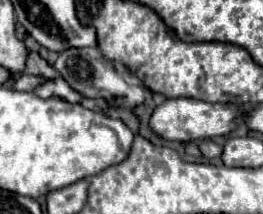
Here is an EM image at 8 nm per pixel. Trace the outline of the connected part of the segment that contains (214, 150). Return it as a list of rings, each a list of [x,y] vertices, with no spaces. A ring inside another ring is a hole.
[[[204,140],[204,142],[200,142],[200,150],[202,150],[202,154],[206,156],[206,158],[218,158],[218,156],[222,156],[222,146],[220,144],[216,144],[216,142],[212,142],[212,140]]]

